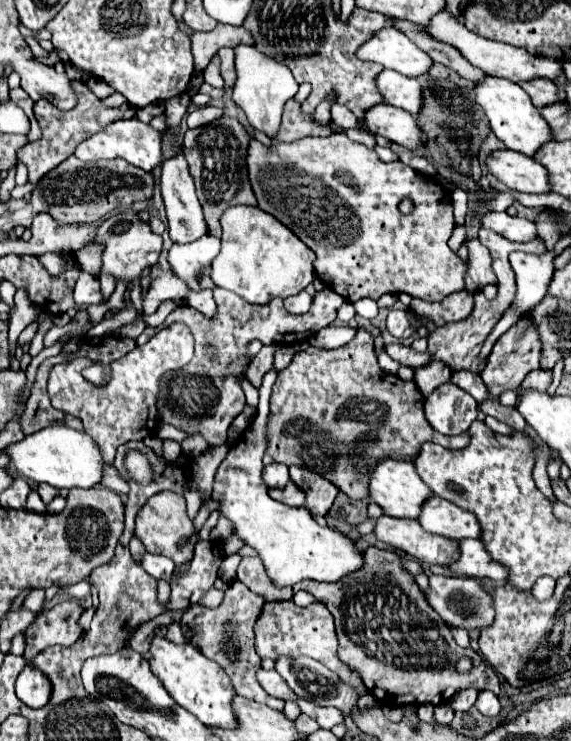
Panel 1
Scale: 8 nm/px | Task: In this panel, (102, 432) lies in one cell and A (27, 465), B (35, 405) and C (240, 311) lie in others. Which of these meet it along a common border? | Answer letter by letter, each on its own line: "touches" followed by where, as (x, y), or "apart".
A: touches (96, 445)
B: touches (50, 400)
C: touches (161, 377)

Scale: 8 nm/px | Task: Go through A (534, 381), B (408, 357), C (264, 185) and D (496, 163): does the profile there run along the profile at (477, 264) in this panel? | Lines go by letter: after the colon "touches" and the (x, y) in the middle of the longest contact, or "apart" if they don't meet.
A: apart
B: apart
C: touches (464, 275)
D: apart

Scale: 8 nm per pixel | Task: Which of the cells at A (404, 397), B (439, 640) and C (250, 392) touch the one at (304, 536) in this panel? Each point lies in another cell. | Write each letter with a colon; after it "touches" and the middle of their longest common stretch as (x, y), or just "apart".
A: touches (268, 412)
B: touches (352, 572)
C: touches (259, 398)

